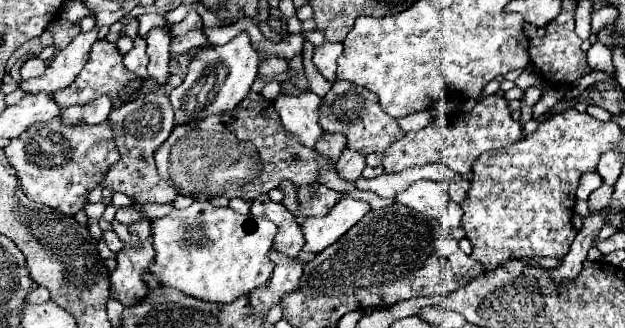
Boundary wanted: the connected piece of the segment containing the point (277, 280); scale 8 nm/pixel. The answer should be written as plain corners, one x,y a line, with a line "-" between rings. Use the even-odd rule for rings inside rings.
270,250
270,260
274,262
274,272
272,272
270,282
266,286
252,290
250,294
250,302
258,312
268,312
268,308
280,302
280,298
286,292
296,290
300,286
300,276
302,276
302,266
304,266
300,258
288,258
286,254

